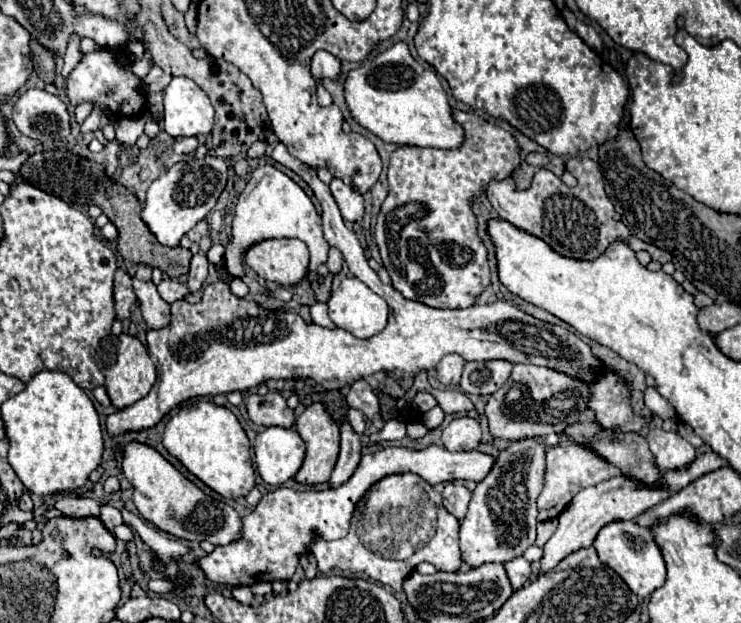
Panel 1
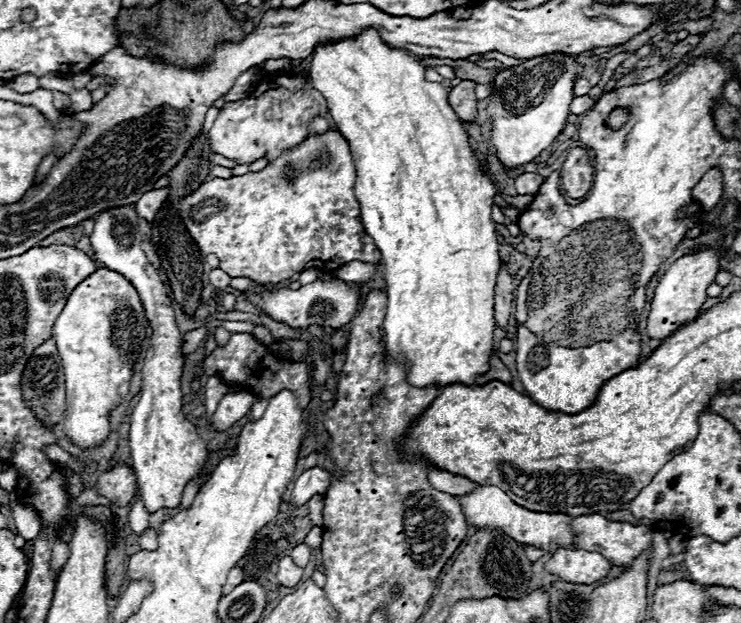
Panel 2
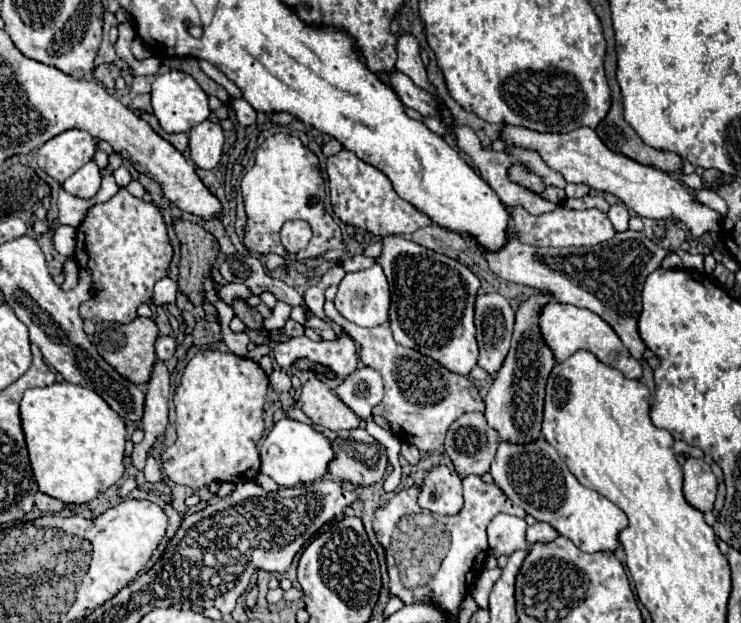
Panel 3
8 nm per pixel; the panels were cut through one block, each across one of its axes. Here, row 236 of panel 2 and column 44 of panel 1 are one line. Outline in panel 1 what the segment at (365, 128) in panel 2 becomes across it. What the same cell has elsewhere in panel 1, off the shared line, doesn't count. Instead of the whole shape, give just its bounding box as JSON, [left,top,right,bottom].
[2,372,104,496]

